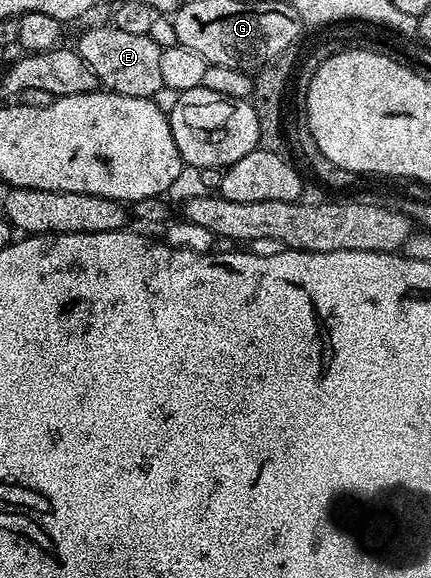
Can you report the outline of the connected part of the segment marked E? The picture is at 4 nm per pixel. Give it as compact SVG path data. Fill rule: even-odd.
M89 28L75 43L75 51L95 74L98 85L106 92L114 92L120 96L134 96L135 98L152 98L163 85L163 78L159 71L159 54L162 45L156 44L149 36L141 32L128 32L125 28Z

